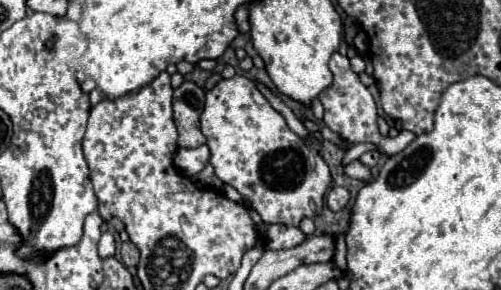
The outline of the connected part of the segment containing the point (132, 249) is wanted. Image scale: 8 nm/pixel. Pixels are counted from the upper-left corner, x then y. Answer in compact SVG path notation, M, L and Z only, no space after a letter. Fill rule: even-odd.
M131 241L123 243L121 245L121 259L127 267L135 267L139 263L139 249Z

